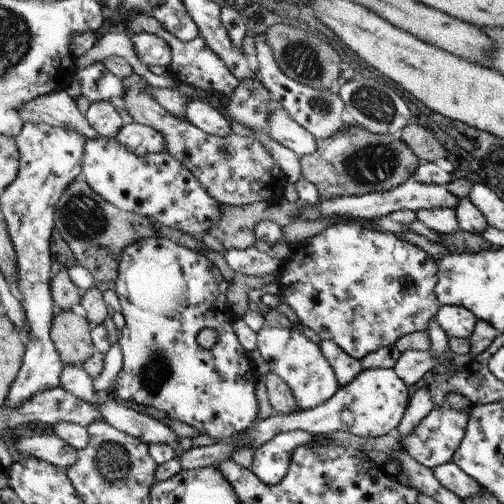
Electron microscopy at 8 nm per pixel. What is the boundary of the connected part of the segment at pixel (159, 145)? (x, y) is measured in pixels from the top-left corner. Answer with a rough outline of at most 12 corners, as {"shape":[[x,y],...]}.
{"shape":[[132,122],[115,136],[137,156],[166,150],[166,136]]}

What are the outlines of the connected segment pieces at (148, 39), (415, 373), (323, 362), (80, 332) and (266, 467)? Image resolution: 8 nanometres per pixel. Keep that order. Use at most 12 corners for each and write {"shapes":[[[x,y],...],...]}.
{"shapes":[[[158,35],[130,38],[144,66],[169,68],[171,48]],[[406,350],[393,366],[406,386],[414,386],[438,366],[428,351]],[[299,328],[257,332],[270,372],[300,411],[341,388],[319,344]],[[65,310],[49,335],[64,366],[94,354],[88,321]],[[279,432],[259,447],[252,472],[278,484],[289,472],[294,448],[314,435]]]}

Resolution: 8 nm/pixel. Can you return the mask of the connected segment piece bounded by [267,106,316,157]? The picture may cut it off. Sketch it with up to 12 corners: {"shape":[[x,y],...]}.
{"shape":[[281,106],[267,118],[269,136],[299,157],[316,137]]}

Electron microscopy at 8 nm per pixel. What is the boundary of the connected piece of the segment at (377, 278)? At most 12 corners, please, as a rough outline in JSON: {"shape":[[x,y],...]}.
{"shape":[[343,219],[284,258],[297,325],[356,360],[426,332],[437,260]]}

